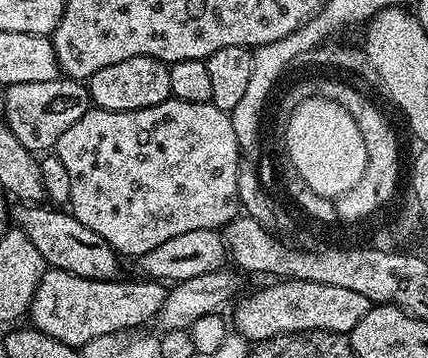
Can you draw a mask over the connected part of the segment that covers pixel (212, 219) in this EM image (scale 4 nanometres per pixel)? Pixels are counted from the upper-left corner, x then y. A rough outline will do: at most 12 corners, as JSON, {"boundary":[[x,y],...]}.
{"boundary":[[91,106],[69,211],[123,257],[240,212],[229,112]]}

